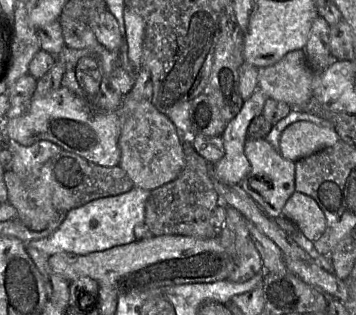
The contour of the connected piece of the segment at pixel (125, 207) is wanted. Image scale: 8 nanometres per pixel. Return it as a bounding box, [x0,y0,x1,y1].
[25,186,150,256]

